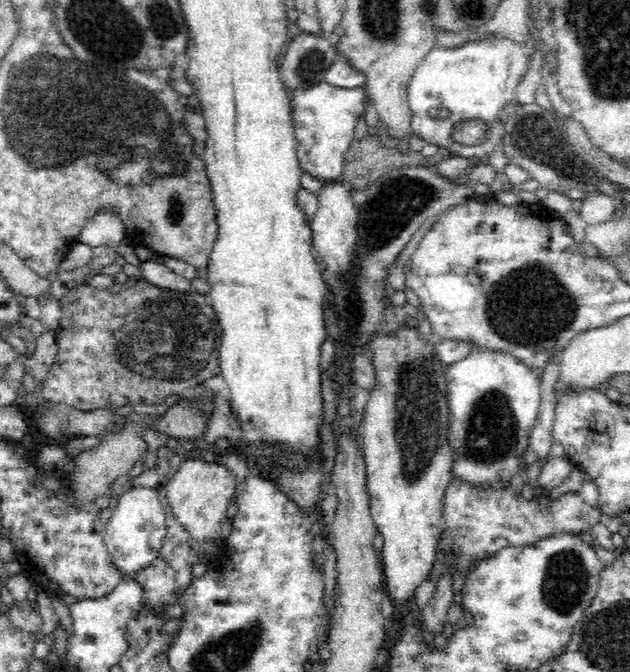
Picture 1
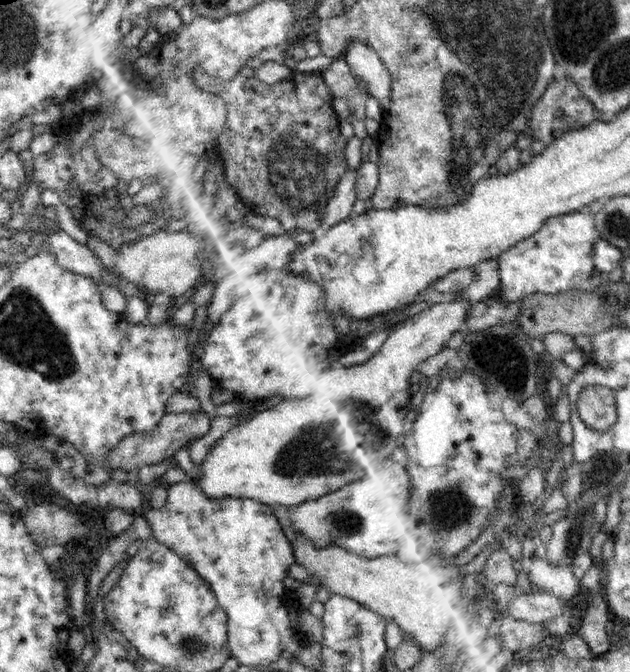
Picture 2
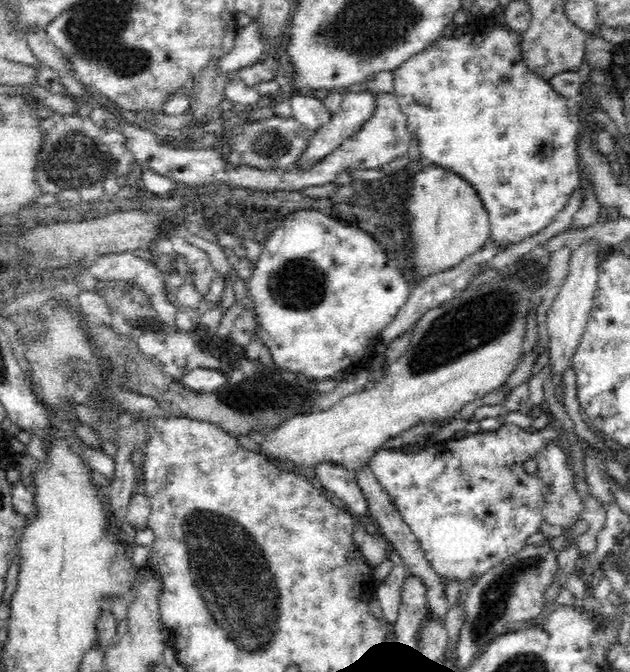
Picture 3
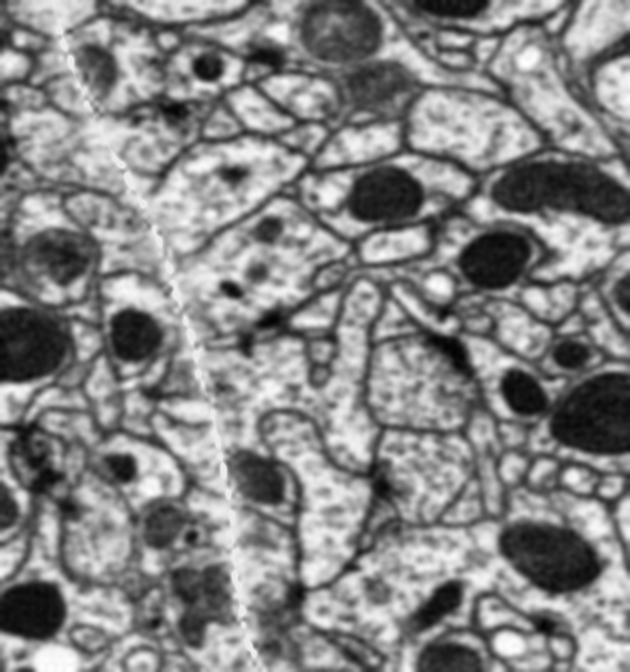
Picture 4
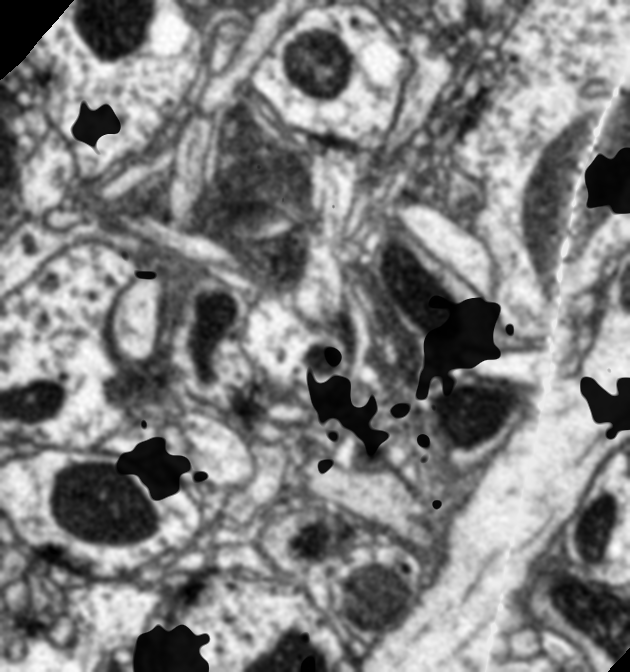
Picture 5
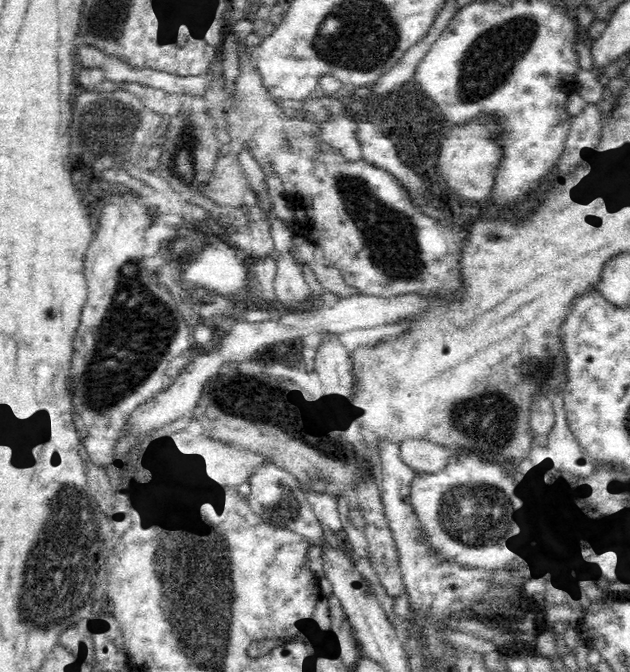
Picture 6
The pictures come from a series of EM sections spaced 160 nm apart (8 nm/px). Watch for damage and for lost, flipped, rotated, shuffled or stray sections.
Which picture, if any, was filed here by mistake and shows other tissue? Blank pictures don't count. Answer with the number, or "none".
4

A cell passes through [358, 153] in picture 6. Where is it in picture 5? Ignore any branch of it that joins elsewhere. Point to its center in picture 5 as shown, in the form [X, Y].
[220, 455]

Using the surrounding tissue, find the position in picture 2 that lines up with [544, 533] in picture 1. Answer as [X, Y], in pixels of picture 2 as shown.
[239, 611]

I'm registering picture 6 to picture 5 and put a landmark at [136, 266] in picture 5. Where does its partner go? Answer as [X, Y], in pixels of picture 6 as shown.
[484, 240]

